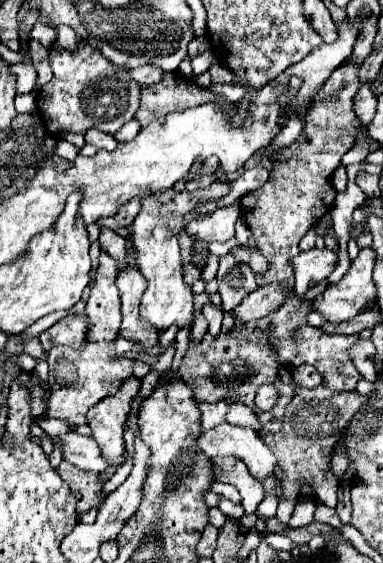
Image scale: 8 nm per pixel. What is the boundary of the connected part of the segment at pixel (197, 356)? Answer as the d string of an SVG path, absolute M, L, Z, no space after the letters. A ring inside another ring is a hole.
M297 300L293 308L277 308L275 312L253 320L251 324L239 324L239 320L235 320L229 332L221 332L217 336L211 336L207 332L201 340L189 342L177 374L193 390L197 402L231 400L231 404L247 404L251 410L257 410L253 404L257 388L269 382L279 384L279 366L285 368L285 364L287 370L301 364L311 364L317 368L325 380L323 384L329 388L355 390L357 382L363 380L363 376L359 376L357 368L351 364L349 350L355 346L355 340L359 340L359 336L327 334L307 322L309 312L313 312L311 302Z

